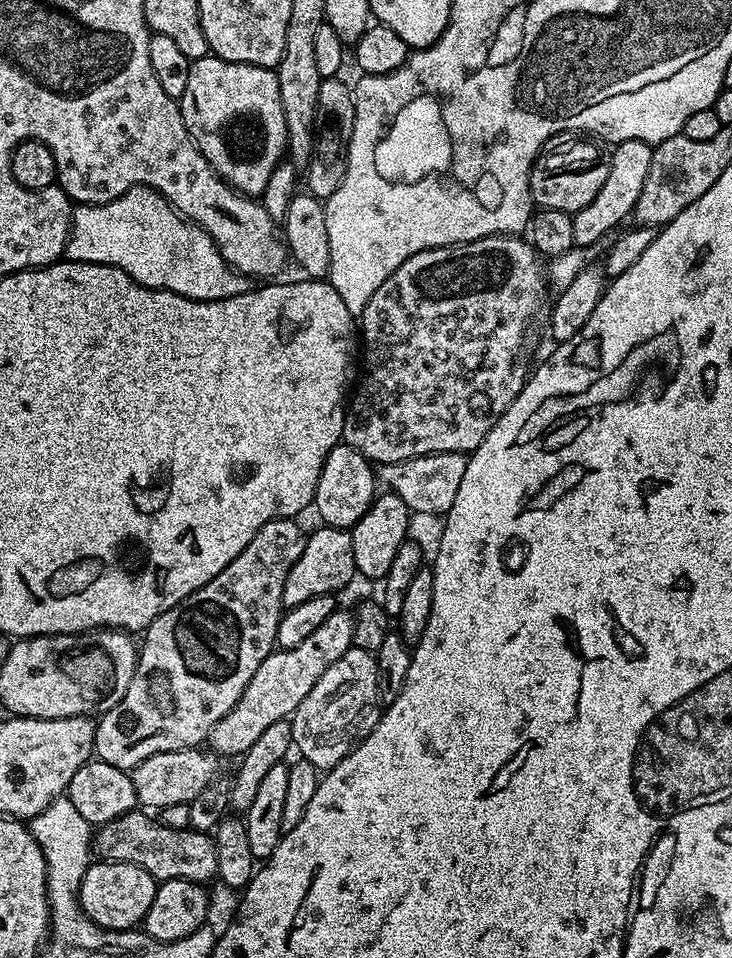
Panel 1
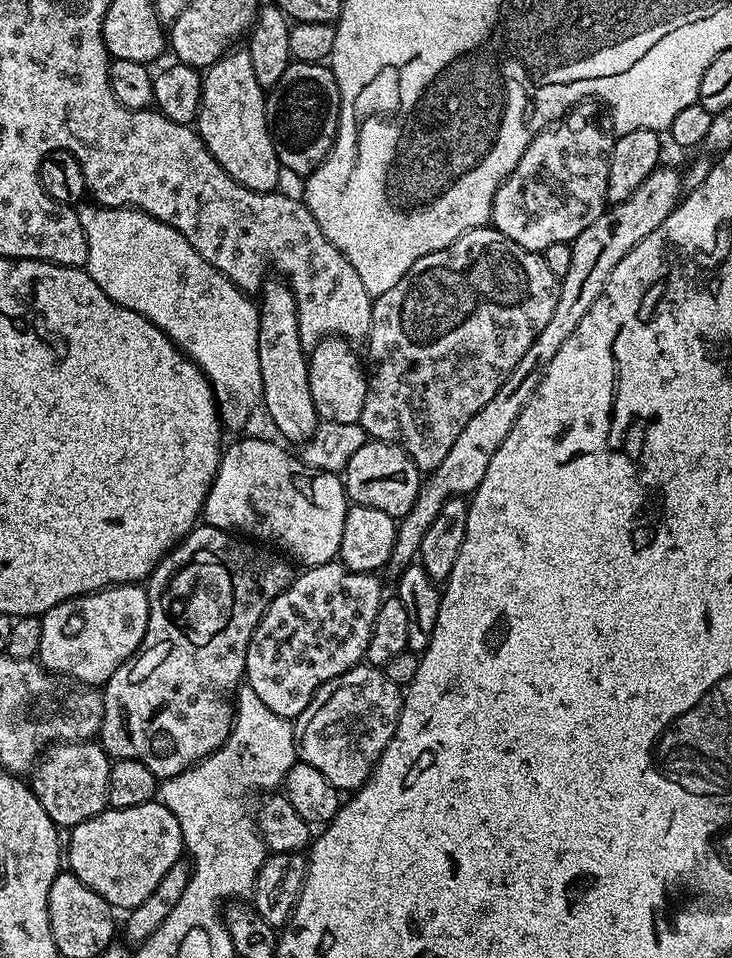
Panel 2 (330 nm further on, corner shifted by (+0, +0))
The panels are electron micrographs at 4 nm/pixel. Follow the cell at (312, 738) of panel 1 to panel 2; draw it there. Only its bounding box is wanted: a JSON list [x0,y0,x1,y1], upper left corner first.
[295,662,401,788]

